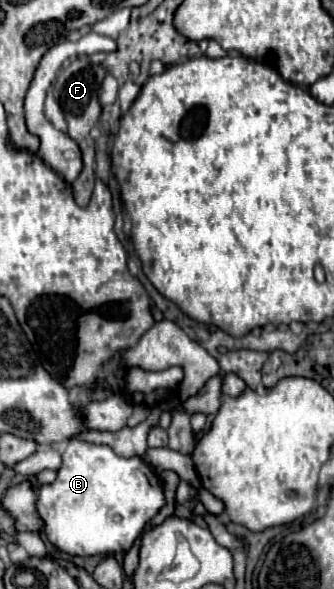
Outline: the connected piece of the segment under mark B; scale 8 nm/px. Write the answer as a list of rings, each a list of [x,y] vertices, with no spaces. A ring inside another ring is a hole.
[[[71,439],[63,451],[63,465],[57,471],[57,479],[51,485],[41,485],[39,489],[37,513],[43,519],[43,535],[47,543],[51,543],[57,551],[77,557],[93,557],[129,551],[137,537],[145,531],[145,525],[161,511],[163,505],[163,483],[153,467],[143,459],[125,459],[107,445]]]

